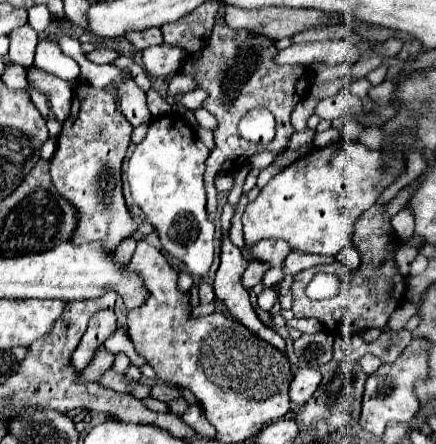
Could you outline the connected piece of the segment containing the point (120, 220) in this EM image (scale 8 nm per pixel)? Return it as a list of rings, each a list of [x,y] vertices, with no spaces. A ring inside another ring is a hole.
[[[78,80],[70,116],[62,124],[56,154],[50,162],[50,176],[56,190],[78,210],[78,228],[72,236],[74,244],[100,240],[106,242],[108,250],[116,250],[116,246],[136,230],[126,210],[120,182],[120,164],[128,150],[130,134],[132,126],[120,112],[116,92]]]

